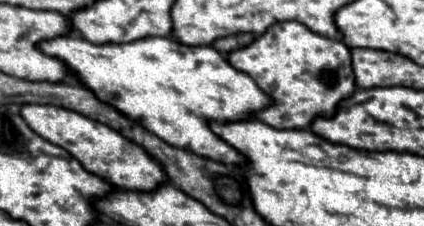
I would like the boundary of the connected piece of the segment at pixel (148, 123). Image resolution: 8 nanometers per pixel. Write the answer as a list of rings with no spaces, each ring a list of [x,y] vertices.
[[[61,35],[61,37],[55,37],[55,39],[45,39],[45,41],[41,41],[41,43],[39,43],[39,49],[41,49],[45,55],[49,55],[49,57],[61,59],[61,61],[67,65],[69,73],[71,73],[83,87],[87,87],[89,91],[93,91],[95,97],[97,97],[101,103],[107,103],[107,105],[115,107],[119,113],[123,113],[125,117],[129,117],[133,123],[143,125],[147,131],[153,131],[159,139],[165,139],[165,143],[169,143],[169,145],[173,145],[173,147],[185,147],[187,151],[197,151],[197,155],[201,155],[201,157],[213,159],[213,161],[221,161],[221,163],[227,163],[227,165],[239,165],[239,163],[243,163],[243,157],[241,157],[233,147],[229,147],[223,139],[219,139],[219,137],[209,129],[207,121],[209,121],[209,119],[215,119],[215,121],[239,121],[239,119],[247,119],[247,117],[251,117],[253,111],[259,111],[259,109],[263,109],[263,107],[269,105],[269,97],[257,87],[257,83],[255,83],[247,73],[237,71],[235,67],[231,67],[231,65],[227,63],[227,59],[225,59],[219,51],[215,51],[213,47],[185,47],[185,45],[177,43],[177,41],[173,41],[171,37],[145,37],[145,39],[131,41],[131,43],[103,43],[103,45],[95,45],[95,43],[89,43],[89,41],[81,39],[81,37]]]

